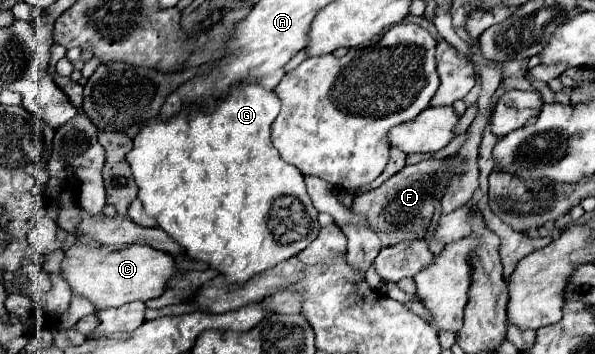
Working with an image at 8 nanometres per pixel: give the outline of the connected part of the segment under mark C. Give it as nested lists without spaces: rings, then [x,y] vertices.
[[[73,245],[65,251],[61,263],[61,277],[71,285],[75,295],[89,299],[95,309],[121,307],[131,301],[149,301],[165,291],[167,281],[177,273],[175,261],[149,245],[127,245],[127,247],[93,247],[93,245]]]

